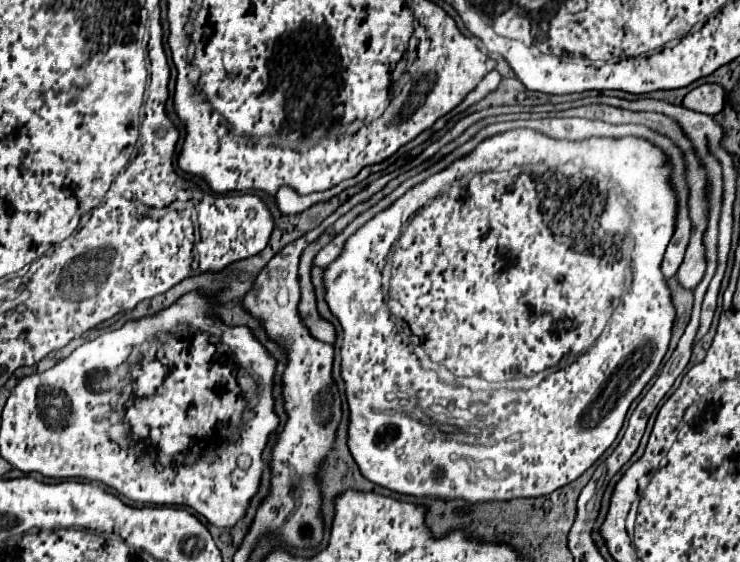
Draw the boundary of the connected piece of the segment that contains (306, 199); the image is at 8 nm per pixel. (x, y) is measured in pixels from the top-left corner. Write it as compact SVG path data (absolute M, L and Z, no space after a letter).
M341 184L341 186L335 186L335 188L327 190L327 192L315 192L315 194L309 194L309 196L299 196L297 192L293 192L293 190L289 190L289 188L283 188L283 190L277 192L275 202L277 202L277 208L279 208L281 214L301 214L303 210L307 210L307 208L319 204L319 202L327 202L329 198L337 196L343 188L345 188L345 186Z

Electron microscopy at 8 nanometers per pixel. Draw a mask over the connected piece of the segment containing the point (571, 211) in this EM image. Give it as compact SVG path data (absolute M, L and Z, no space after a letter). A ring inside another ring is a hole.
M521 128L521 130L509 130L509 132L505 132L505 134L497 134L497 136L491 136L491 138L487 138L487 140L485 140L485 142L481 142L481 144L479 144L479 146L477 146L477 148L475 148L475 150L473 150L473 152L471 152L471 154L469 154L469 156L465 156L465 158L461 158L461 160L455 160L455 162L453 162L453 164L451 164L451 166L449 166L449 168L445 168L445 170L443 170L443 172L439 172L439 174L435 174L435 176L431 176L431 178L427 178L427 180L425 180L425 182L421 182L421 184L417 184L417 186L415 186L415 188L411 188L411 190L409 190L409 192L407 192L407 194L405 194L405 196L401 196L401 198L399 198L399 200L397 200L397 202L395 202L395 204L393 204L393 206L391 206L391 208L387 208L387 210L383 210L383 212L379 212L379 214L377 214L377 216L375 216L375 218L373 218L373 220L369 220L369 222L367 222L367 224L365 224L365 226L363 226L363 228L359 228L359 230L357 230L357 232L355 232L355 234L353 234L353 236L351 236L351 238L349 238L349 240L347 240L347 244L345 244L345 248L347 248L347 250L349 250L349 252L345 252L345 254L341 254L341 256L339 256L339 260L335 260L335 262L333 262L333 264L329 264L329 266L327 266L327 270L325 270L325 288L327 288L327 296L325 296L325 298L327 298L327 304L329 304L329 308L331 308L331 312L333 312L333 314L335 314L335 316L337 316L337 318L339 318L339 322L341 322L341 326L343 326L343 332L345 332L345 334L343 334L343 346L341 346L341 376L343 376L343 380L345 380L345 384L347 384L347 400L349 400L349 410L351 410L351 420L349 420L349 450L351 450L351 454L353 454L353 458L355 458L355 462L357 462L357 466L359 466L359 470L361 470L361 474L363 474L363 476L365 476L365 478L367 478L367 480L371 480L371 482L375 482L375 484L379 484L379 486L383 486L383 488L389 488L389 490L393 490L393 492L399 492L399 494L407 494L407 496L415 496L415 498L425 498L425 496L431 496L431 498L441 498L441 500L467 500L467 502L473 502L473 504L477 504L477 502L495 502L495 500L515 500L515 498L537 498L537 496L545 496L545 494L551 494L551 492L553 492L553 490L557 490L557 488L561 488L561 486L565 486L565 484L569 484L569 482L573 482L573 480L577 480L577 478L579 478L579 476L581 476L581 474L583 474L583 472L585 472L585 470L587 470L587 468L589 468L589 466L591 466L591 464L593 464L593 462L597 462L597 460L599 460L599 458L601 458L601 456L603 456L603 452L605 452L605 450L607 450L607 448L609 448L609 446L611 446L611 444L613 444L613 442L615 442L615 438L617 438L617 432L619 432L619 430L621 430L621 426L623 426L623 420L625 420L625 414L627 414L627 410L629 410L629 406L631 406L631 402L633 402L633 400L635 400L635 398L637 398L637 396L639 396L639 392L641 392L641 390L643 390L643 388L645 388L645 384L647 384L647 382L649 382L649 380L651 380L651 376L653 376L653 374L655 374L655 372L657 372L657 368L659 368L659 364L661 364L661 360L663 360L663 356L665 356L665 352L667 352L667 346L669 346L669 340L671 340L671 326L673 326L673 318L675 318L675 310L673 310L673 304L671 304L671 294L669 294L669 288L667 288L667 284L665 284L665 280L663 280L663 276L661 276L661 270L659 270L659 264L661 264L661 258L663 258L663 254L665 254L665 248L667 248L667 244L669 244L669 240L671 240L671 236L673 236L673 230L675 230L675 202L677 202L677 198L675 198L675 192L673 192L673 188L671 188L671 186L669 186L669 168L667 168L667 162L665 162L665 158L663 158L663 152L659 152L659 150L657 150L657 148L655 148L655 146L653 146L653 144L647 144L647 140L639 140L639 138L621 138L621 140L583 140L583 142L579 142L579 144L569 144L569 142L565 142L565 144L559 144L559 142L557 142L557 140L551 140L551 138L547 138L547 136L543 136L543 134L539 134L539 132L531 132L531 130L525 130L525 128ZM391 250L393 250L393 258L391 258L391 262L393 262L393 270L391 270L391 286L389 286L389 300L385 300L385 290L383 290L383 284L381 284L381 278L383 278L383 268L385 268L385 264L387 264L387 258L389 258L389 252L391 252ZM629 268L631 268L631 282L629 282L629 296L625 296L625 288L627 288L627 286L625 286L625 276L627 276L627 270L629 270ZM389 308L391 308L391 312L395 312L395 314L397 314L397 316L399 316L399 318L401 318L401 320L405 320L405 322L407 322L407 324L409 324L409 328L411 328L411 330L412 330L412 336L411 336L411 341L410 341L410 342L411 342L411 343L412 343L412 344L414 344L414 345L420 345L420 344L421 344L421 345L422 345L422 346L423 346L423 348L425 348L425 352L427 352L427 354L429 354L429 357L430 357L430 359L431 359L431 360L432 360L432 362L434 362L434 363L438 363L438 364L447 364L447 368L449 368L449 370L453 370L453 372L455 372L455 374L457 374L457 376L473 376L473 374L479 374L479 376L483 376L483 378L487 378L487 380L489 380L489 382L493 382L493 380L507 380L507 378L511 378L511 376L513 376L513 374L517 374L517 372L523 372L523 374L535 374L535 372L539 372L539 370L547 370L547 368L553 368L553 366L557 366L557 364L559 364L559 362L561 362L561 360L567 360L567 358L569 358L569 356L575 356L575 354L579 354L579 352L581 352L581 354L579 354L579 356L577 356L577 358L575 358L575 360L573 360L573 362L571 362L571 364L563 364L563 366L559 366L559 368L557 368L557 370L555 370L555 372L551 372L551 374L549 374L549 376L547 376L547 378L545 378L545 380L543 380L543 382L541 382L541 384L537 384L537 386L535 386L535 388L529 388L529 390L507 390L507 388L488 388L488 391L485 391L485 390L484 390L484 388L483 388L483 389L479 389L479 388L478 388L478 389L477 389L477 388L475 388L475 391L473 391L473 390L469 390L469 388L465 388L465 386L455 386L455 390L447 390L447 382L441 382L441 380L439 380L439 376L437 376L437 372L435 372L435 370L425 370L425 368L423 368L423 366L421 366L421 362L419 362L419 358L417 358L417 356L415 356L415 352L413 352L413 348L411 348L411 347L412 347L412 346L411 346L411 345L409 345L409 338L407 338L407 336L405 336L405 334L403 334L403 332L401 332L401 328L399 328L399 326L397 326L397 324L395 324L395 320L393 320L393 316L391 316L391 312L389 312ZM615 308L619 308L619 310L617 310L617 316L619 316L619 318L621 318L621 316L623 316L623 322L621 322L621 320L619 320L619 322L615 322L615 318L617 318L617 316L615 316ZM405 388L409 388L409 390L413 390L413 396L415 396L415 398L417 398L417 402L419 402L419 404L421 404L421 406L423 406L423 410L425 410L425 412L427 412L427 414L429 414L429 416L433 416L433 418L435 418L435 422L434 422L434 421L432 421L432 420L431 420L431 419L430 419L430 418L429 418L429 417L427 417L427 416L426 416L426 414L425 414L425 413L424 413L424 412L422 412L422 414L421 414L421 413L420 413L420 422L417 422L417 418L413 418L413 416L409 416L409 414L405 414L405 412L391 412L391 410L393 410L393 408L397 408L397 406L399 406L399 404L397 404L397 400L401 400L401 404L403 404L403 402L407 402L407 400L409 400L409 398L407 398L407 396L405 396ZM471 423L477 423L477 424L476 424L476 425L475 425L475 426L472 426L472 427L470 427L470 426L469 426L469 430L474 430L474 431L475 431L475 432L476 432L476 433L477 433L477 435L475 435L475 436L476 436L476 437L471 437L471 436L470 436L470 437L466 437L466 436L468 436L468 435L467 435L467 434L468 434L468 431L466 431L466 430L463 430L463 429L460 429L460 428L457 428L457 427L455 427L455 426L451 426L451 425L448 425L448 424L457 424L457 426L459 426L459 424L471 424ZM453 442L455 442L455 444L459 444L459 452L455 452L455 450L453 450L453 448L455 448L455 444L453 444Z

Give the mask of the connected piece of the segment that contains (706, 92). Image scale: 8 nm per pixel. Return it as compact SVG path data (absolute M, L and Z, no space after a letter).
M703 84L695 90L691 90L683 98L683 106L695 112L703 112L709 116L715 116L723 108L723 88L719 84Z

